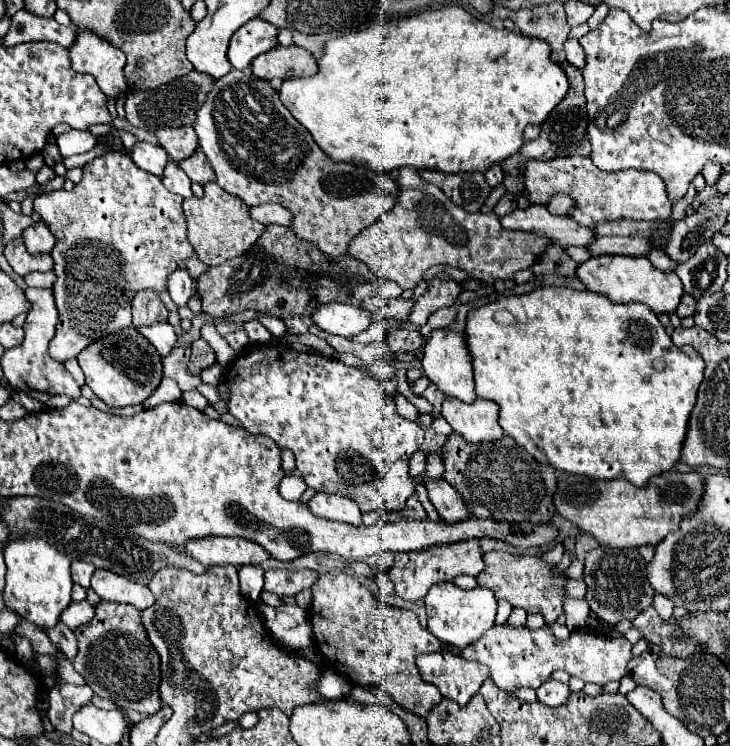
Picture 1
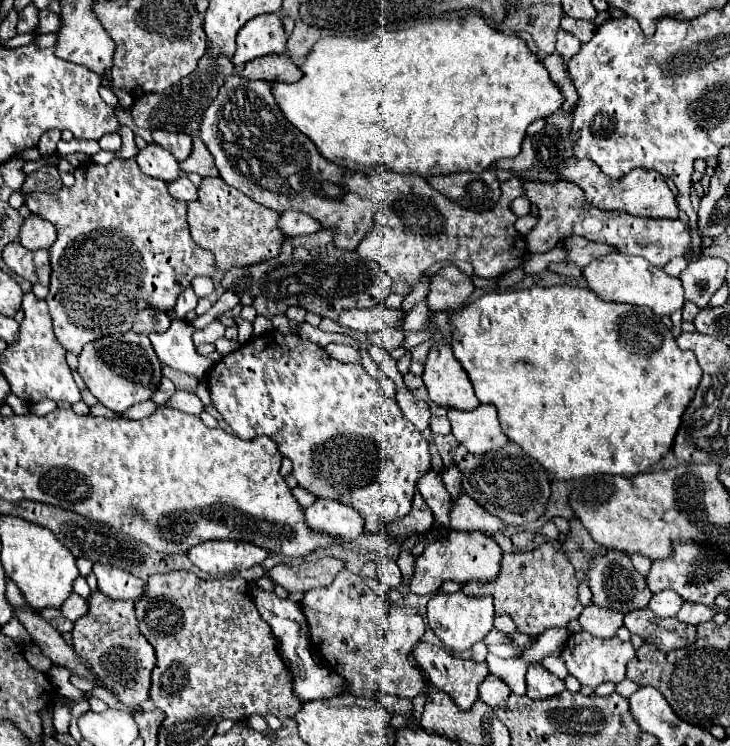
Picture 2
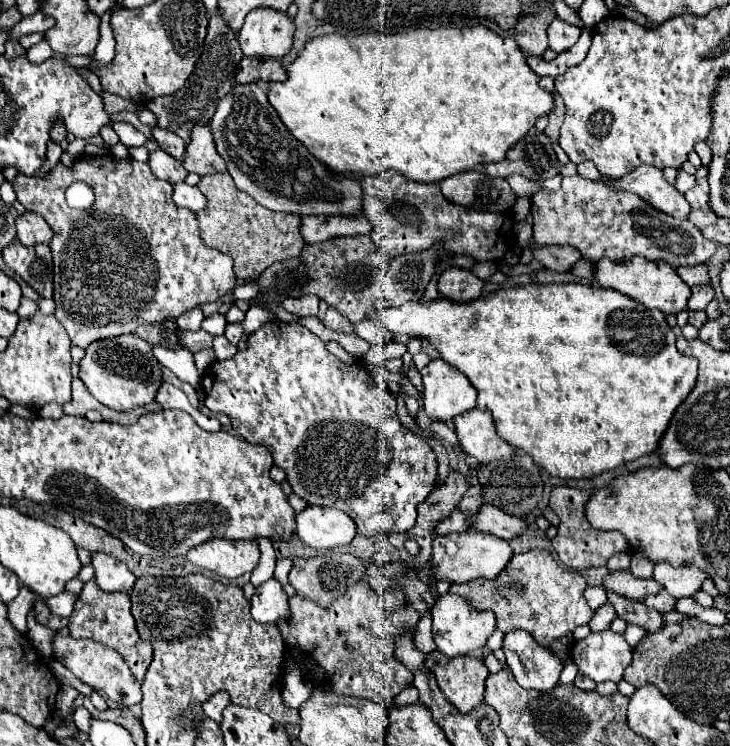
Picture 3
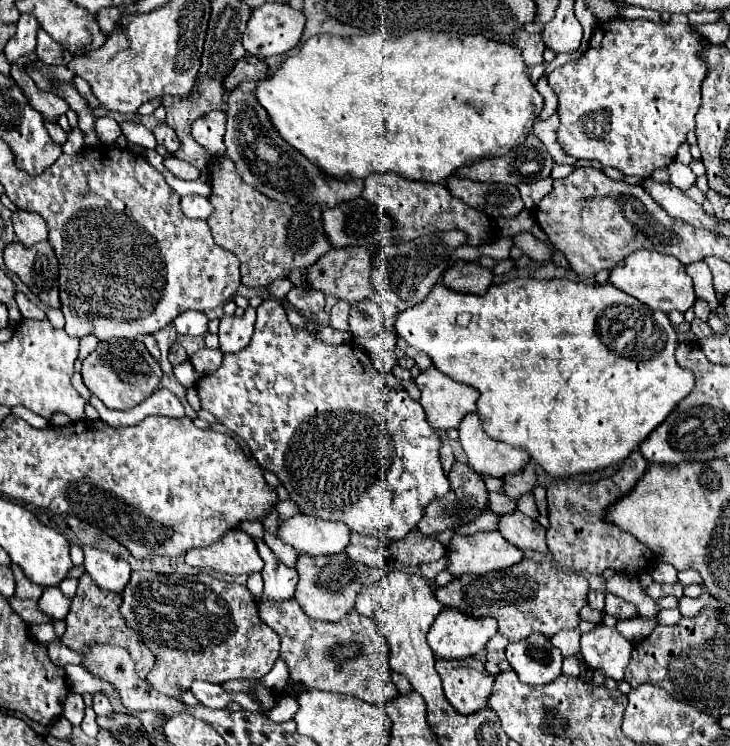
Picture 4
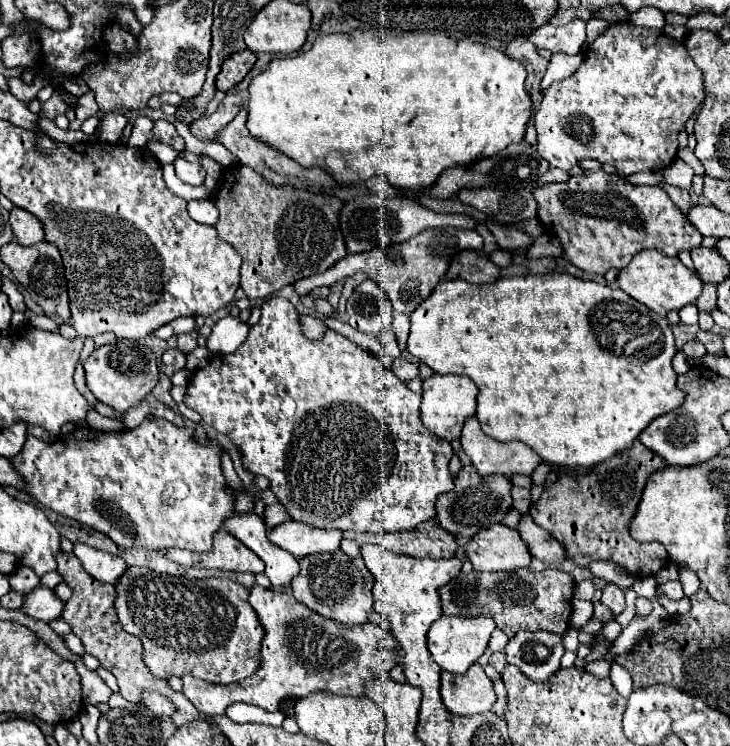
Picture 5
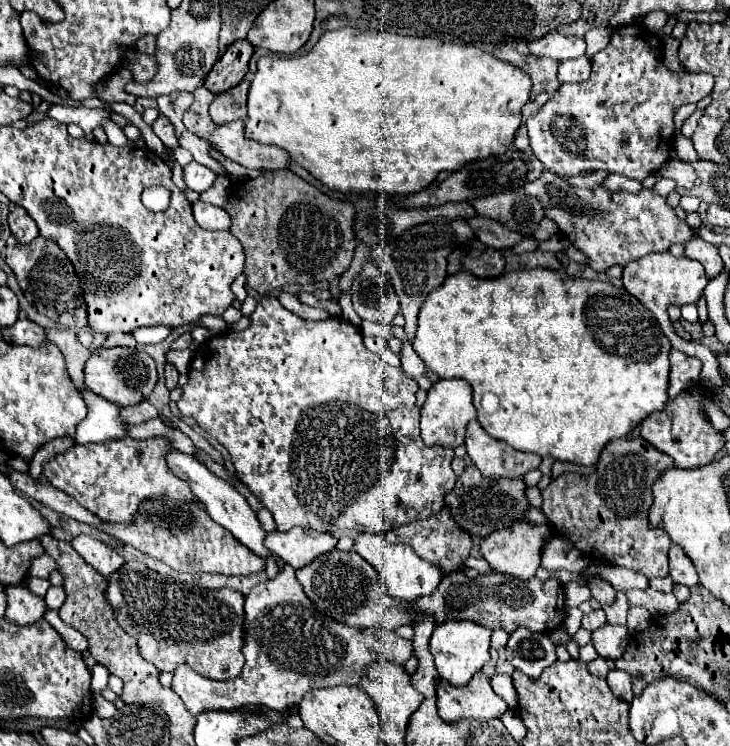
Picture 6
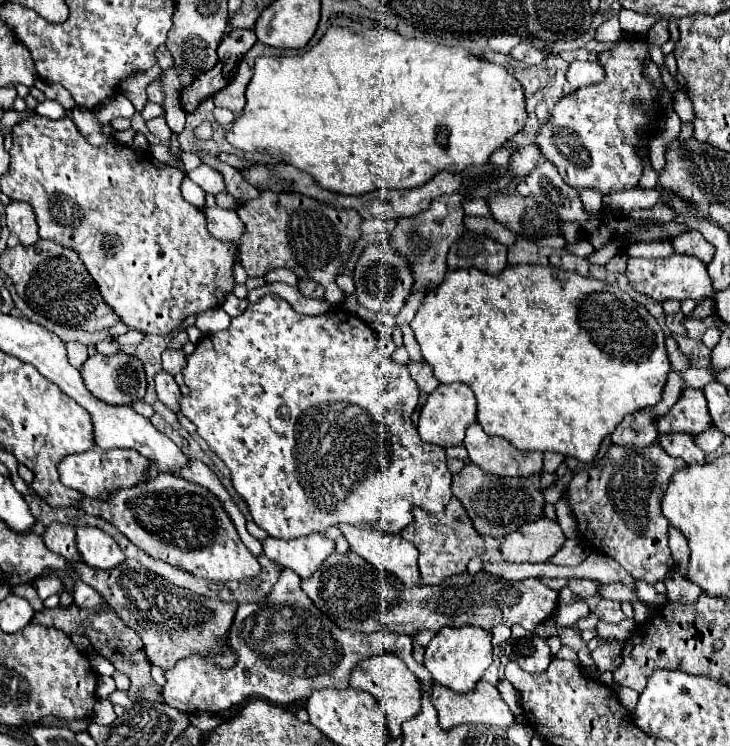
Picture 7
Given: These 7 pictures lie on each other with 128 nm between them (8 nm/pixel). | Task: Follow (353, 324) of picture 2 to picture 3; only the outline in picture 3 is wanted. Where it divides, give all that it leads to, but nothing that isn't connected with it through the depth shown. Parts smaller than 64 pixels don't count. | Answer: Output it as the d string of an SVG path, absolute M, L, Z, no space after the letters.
M526 284L526 286L516 286L516 288L502 288L496 290L488 296L480 296L476 300L464 302L464 304L454 304L448 298L434 298L430 302L410 302L400 308L386 308L380 312L374 312L372 318L376 324L384 326L392 334L414 334L420 340L428 340L440 354L440 358L456 368L460 374L464 374L472 386L478 390L478 408L484 412L490 412L494 418L496 434L506 440L510 446L524 450L526 454L532 456L532 460L544 468L550 476L574 480L574 478L592 478L596 474L602 474L606 470L612 470L620 464L632 462L644 454L650 454L658 448L658 440L668 428L668 422L674 414L674 410L684 402L684 398L690 394L694 388L696 376L698 376L698 362L694 358L682 356L676 350L676 340L674 332L668 326L664 314L660 310L648 310L644 304L634 302L622 292L616 292L612 288L604 288L598 284Z

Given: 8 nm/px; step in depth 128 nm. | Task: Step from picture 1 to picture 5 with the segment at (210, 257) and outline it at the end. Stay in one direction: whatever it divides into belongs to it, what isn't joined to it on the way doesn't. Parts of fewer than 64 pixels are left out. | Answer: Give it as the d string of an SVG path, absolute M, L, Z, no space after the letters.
M240 164L224 172L214 204L220 212L218 236L232 244L244 260L240 286L248 298L266 298L298 278L322 274L348 254L338 222L344 202L336 196L292 186L276 188L252 168Z

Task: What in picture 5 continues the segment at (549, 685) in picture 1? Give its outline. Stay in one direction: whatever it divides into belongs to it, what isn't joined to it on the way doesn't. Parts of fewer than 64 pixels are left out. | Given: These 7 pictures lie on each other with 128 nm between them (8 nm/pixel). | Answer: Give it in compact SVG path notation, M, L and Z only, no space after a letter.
M516 632L506 644L508 662L518 666L532 682L544 682L560 668L564 654L562 634Z

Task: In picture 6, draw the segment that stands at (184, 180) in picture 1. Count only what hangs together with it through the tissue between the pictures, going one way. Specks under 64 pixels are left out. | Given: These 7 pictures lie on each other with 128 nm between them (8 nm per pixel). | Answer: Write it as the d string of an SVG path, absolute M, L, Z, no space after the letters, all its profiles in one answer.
M202 200L192 202L194 218L204 230L230 230L230 216L220 206L206 204Z

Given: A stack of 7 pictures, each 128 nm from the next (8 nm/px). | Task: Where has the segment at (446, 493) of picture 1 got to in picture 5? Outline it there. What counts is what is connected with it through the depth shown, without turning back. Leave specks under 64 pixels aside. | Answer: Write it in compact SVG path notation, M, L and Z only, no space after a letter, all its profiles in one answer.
M528 514L522 516L518 532L524 538L524 542L528 544L530 554L534 558L542 560L544 564L560 564L560 562L568 560L568 556L564 556L562 544L558 540L552 540L552 536L548 536L548 532L544 532L540 526L536 526Z

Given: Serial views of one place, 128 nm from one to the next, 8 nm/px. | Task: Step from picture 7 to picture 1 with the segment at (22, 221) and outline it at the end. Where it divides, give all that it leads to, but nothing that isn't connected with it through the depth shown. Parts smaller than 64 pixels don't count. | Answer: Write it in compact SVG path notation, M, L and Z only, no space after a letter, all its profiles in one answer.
M38 220L34 222L32 226L28 226L24 232L22 232L22 238L24 238L24 244L28 248L28 252L32 254L38 254L38 252L50 252L56 244L52 232L48 230L48 226Z

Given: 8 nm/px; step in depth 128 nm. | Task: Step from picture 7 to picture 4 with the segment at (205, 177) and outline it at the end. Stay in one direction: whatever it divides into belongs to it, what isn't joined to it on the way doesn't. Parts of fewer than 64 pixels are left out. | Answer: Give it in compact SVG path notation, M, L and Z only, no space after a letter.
M166 158L164 160L164 166L178 178L182 180L196 180L200 176L200 170L188 162L182 162L178 158Z

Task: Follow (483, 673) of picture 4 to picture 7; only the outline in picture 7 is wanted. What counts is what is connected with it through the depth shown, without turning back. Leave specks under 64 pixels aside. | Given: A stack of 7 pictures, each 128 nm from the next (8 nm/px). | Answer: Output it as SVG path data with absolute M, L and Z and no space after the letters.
M480 680L478 688L474 692L468 694L458 694L452 692L450 688L444 686L432 686L432 704L438 710L438 724L444 726L446 730L460 726L460 724L490 724L490 726L498 726L498 728L510 728L510 724L514 724L514 714L508 708L508 704L502 700L500 692L496 686Z

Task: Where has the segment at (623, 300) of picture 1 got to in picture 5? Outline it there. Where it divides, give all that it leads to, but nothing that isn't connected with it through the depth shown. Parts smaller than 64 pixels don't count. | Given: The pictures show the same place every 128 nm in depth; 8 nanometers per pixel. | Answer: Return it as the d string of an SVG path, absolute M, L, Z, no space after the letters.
M658 250L638 252L632 262L624 270L620 270L618 286L634 300L646 304L650 310L656 310L656 314L660 316L666 316L670 310L680 310L682 306L696 302L702 292L702 280L696 276L696 272L686 268L678 258L664 256Z

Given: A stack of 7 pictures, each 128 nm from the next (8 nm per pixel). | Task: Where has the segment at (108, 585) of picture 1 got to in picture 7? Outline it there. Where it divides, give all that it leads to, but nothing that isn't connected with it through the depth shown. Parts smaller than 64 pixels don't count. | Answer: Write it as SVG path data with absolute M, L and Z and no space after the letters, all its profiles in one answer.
M78 526L76 528L76 548L82 560L98 570L110 570L124 562L124 552L118 542L100 528Z

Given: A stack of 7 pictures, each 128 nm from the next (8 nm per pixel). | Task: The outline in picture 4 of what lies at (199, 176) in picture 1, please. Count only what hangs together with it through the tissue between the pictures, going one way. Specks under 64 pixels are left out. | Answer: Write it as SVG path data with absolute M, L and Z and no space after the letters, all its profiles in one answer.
M212 110L208 116L196 120L192 124L194 140L212 152L212 156L222 156L224 148L224 132L226 132L226 112Z

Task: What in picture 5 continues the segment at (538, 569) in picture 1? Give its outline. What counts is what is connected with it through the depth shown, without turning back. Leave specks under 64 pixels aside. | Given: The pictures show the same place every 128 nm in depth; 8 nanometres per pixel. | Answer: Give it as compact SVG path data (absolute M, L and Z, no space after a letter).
M520 568L516 572L470 572L454 576L446 586L440 588L442 612L448 616L488 616L500 630L514 636L518 630L544 630L544 632L566 632L572 612L572 588L574 580L570 574L548 568L544 572L532 572Z

